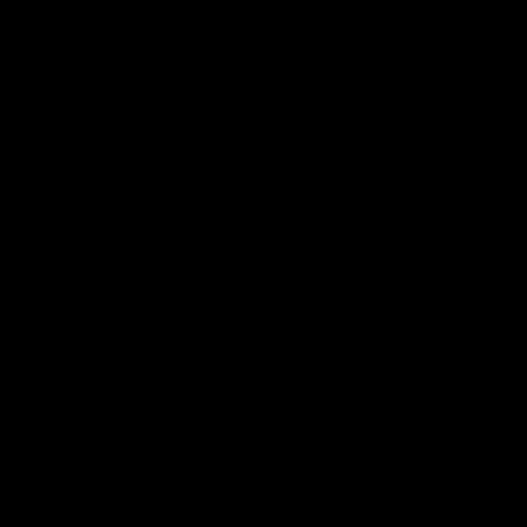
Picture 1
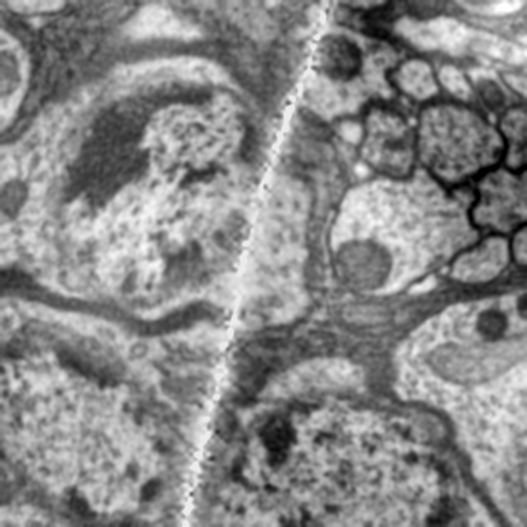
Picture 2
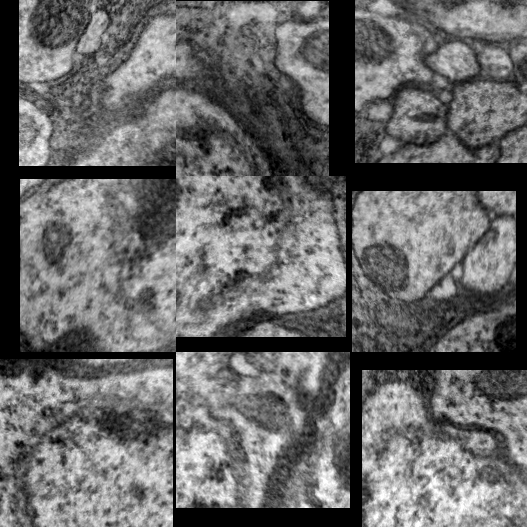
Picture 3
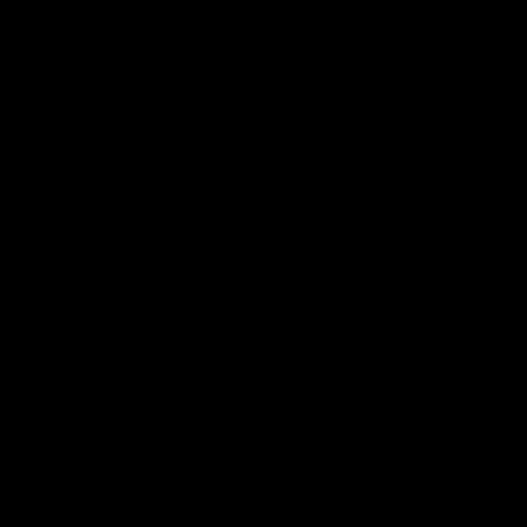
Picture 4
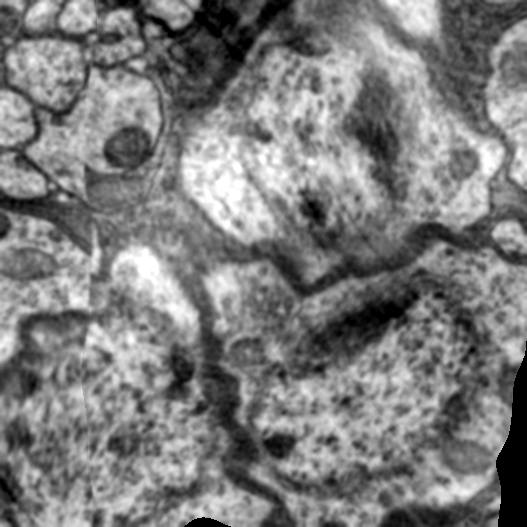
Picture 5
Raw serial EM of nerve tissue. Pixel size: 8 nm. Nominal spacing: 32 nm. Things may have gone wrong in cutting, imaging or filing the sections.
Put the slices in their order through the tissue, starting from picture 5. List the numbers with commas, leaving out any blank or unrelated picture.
5, 3, 2

